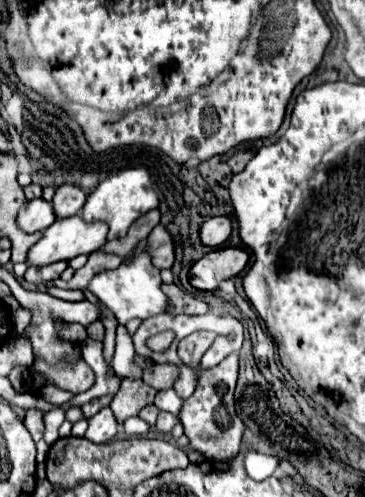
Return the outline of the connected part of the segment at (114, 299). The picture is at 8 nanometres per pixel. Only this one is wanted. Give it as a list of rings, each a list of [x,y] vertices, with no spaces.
[[[143,252],[135,258],[125,258],[117,270],[107,270],[107,272],[95,274],[93,280],[89,282],[89,292],[93,292],[97,296],[97,300],[113,312],[113,316],[119,320],[119,324],[127,324],[133,318],[145,320],[147,316],[161,314],[167,308],[167,296],[161,292],[159,270],[151,264],[147,252]]]

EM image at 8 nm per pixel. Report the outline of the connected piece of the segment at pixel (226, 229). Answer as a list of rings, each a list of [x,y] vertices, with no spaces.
[[[213,216],[205,218],[205,222],[199,226],[199,240],[205,246],[217,248],[231,236],[231,220],[227,216]]]

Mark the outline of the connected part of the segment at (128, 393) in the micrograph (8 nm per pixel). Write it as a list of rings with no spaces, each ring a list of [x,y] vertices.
[[[121,380],[121,388],[111,402],[111,410],[119,424],[123,424],[131,416],[139,416],[139,410],[151,404],[155,398],[155,390],[147,386],[143,380]]]

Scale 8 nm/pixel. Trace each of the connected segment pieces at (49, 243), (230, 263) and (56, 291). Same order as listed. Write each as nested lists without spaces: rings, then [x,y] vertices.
[[[79,216],[55,220],[43,236],[29,248],[27,264],[45,266],[59,260],[71,260],[79,254],[91,254],[107,240],[107,224],[87,224]]]
[[[217,248],[195,262],[189,282],[199,290],[215,290],[223,280],[237,276],[247,262],[249,254],[241,248]]]
[[[47,288],[49,294],[63,298],[63,300],[83,300],[85,294],[81,290],[61,290],[61,288]]]

